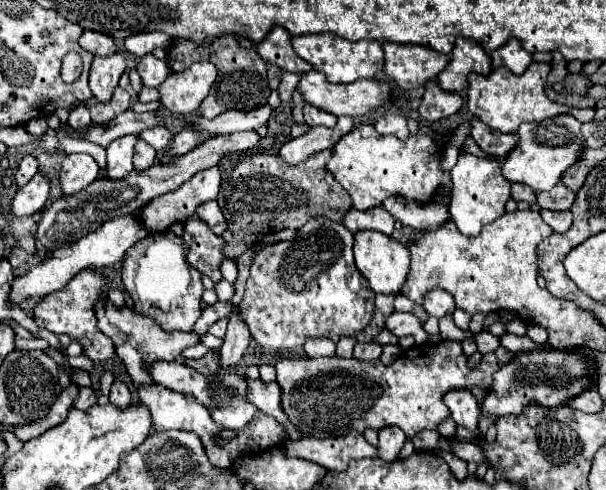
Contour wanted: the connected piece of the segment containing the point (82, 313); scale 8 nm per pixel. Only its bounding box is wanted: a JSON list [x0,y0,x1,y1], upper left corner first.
[34,269,114,363]

